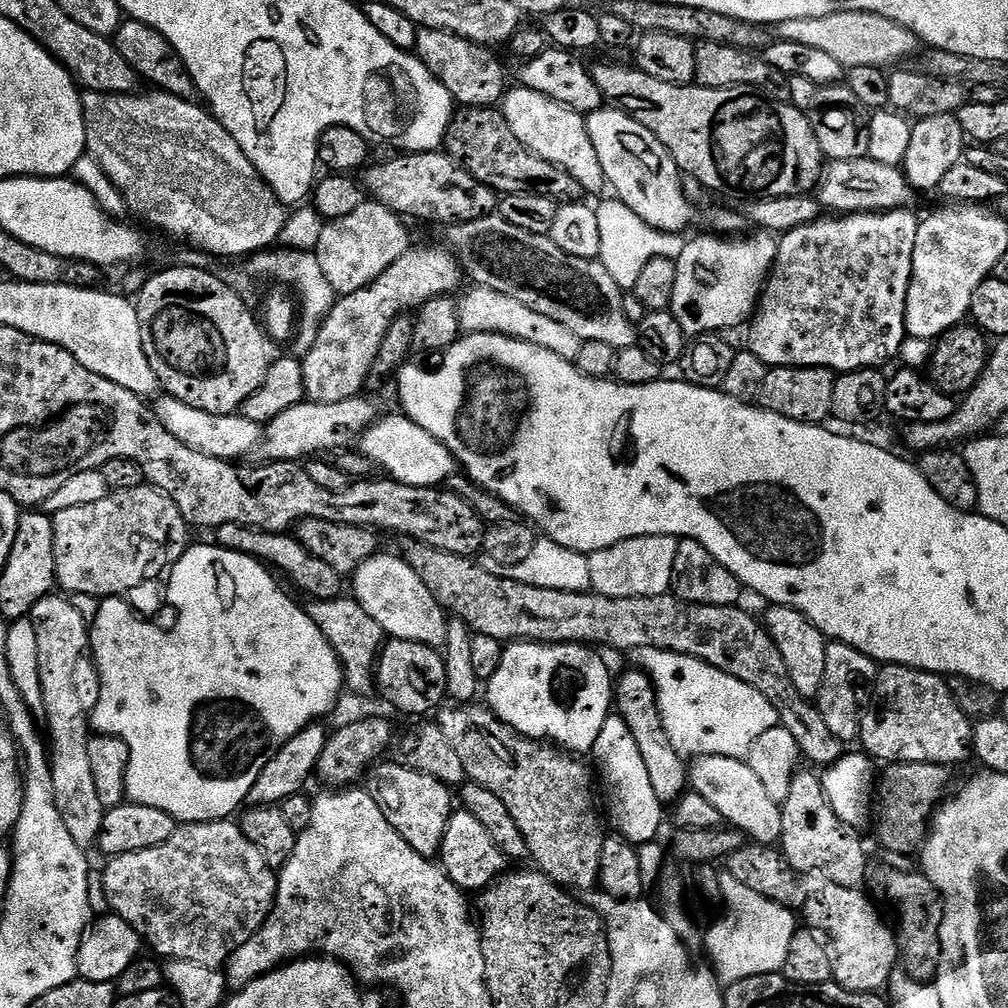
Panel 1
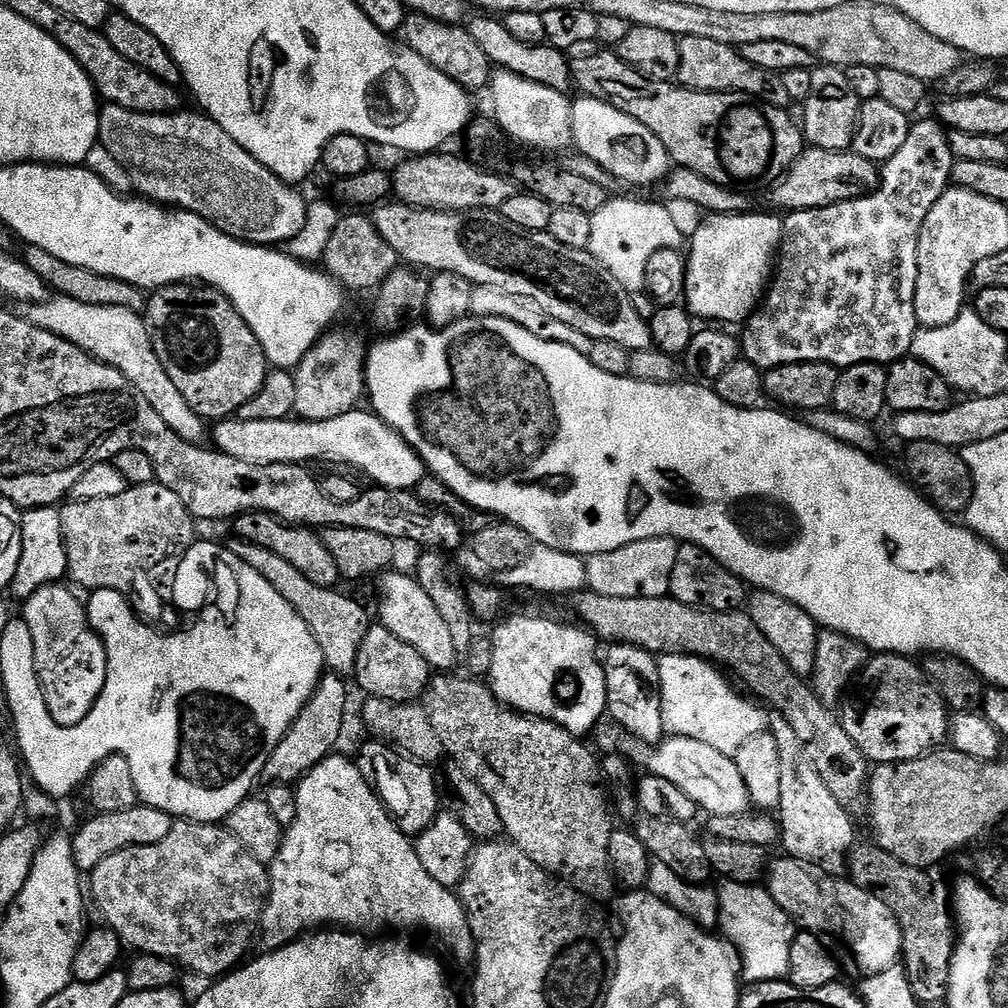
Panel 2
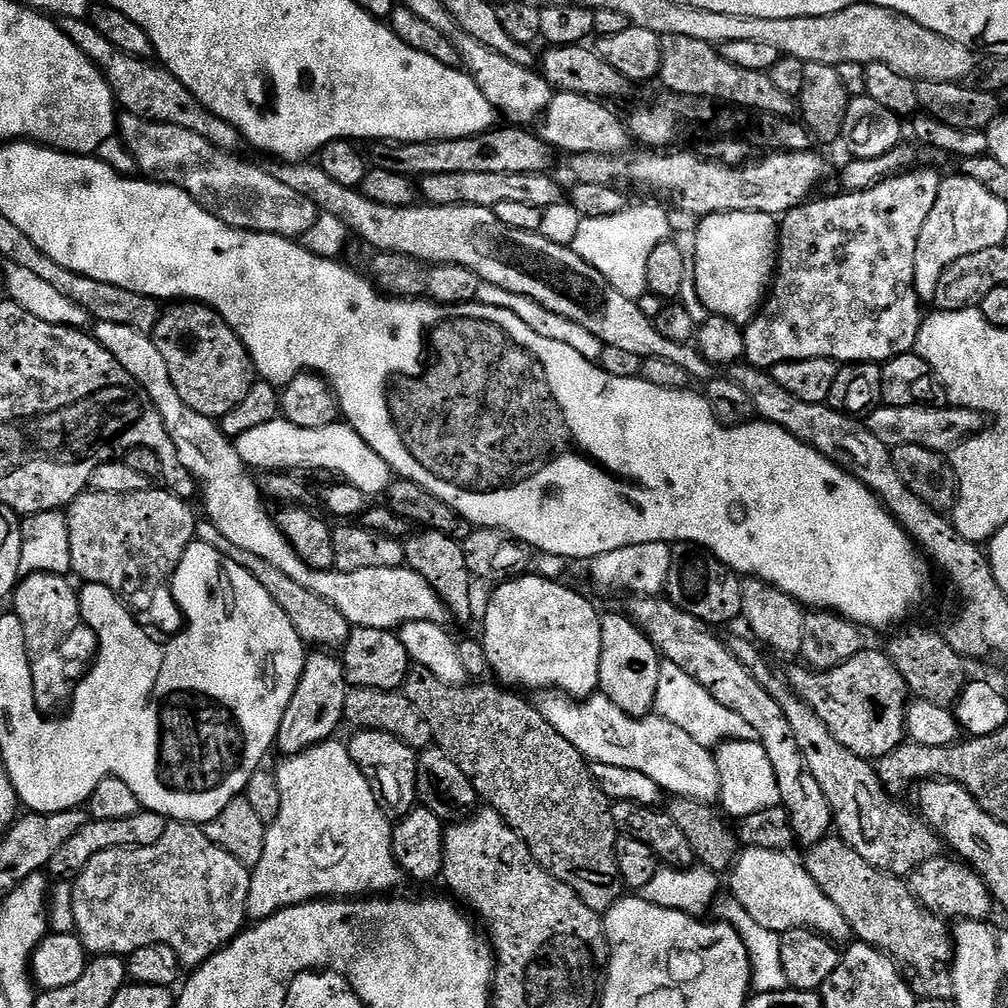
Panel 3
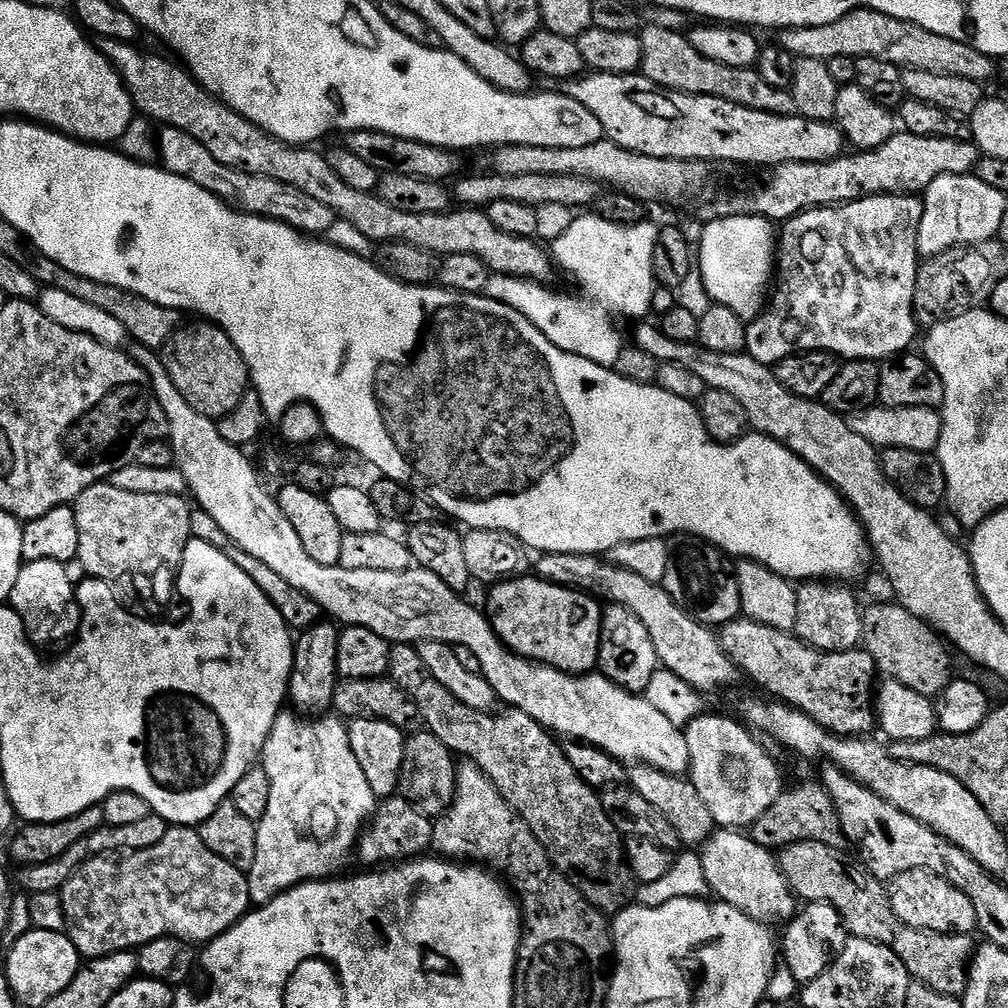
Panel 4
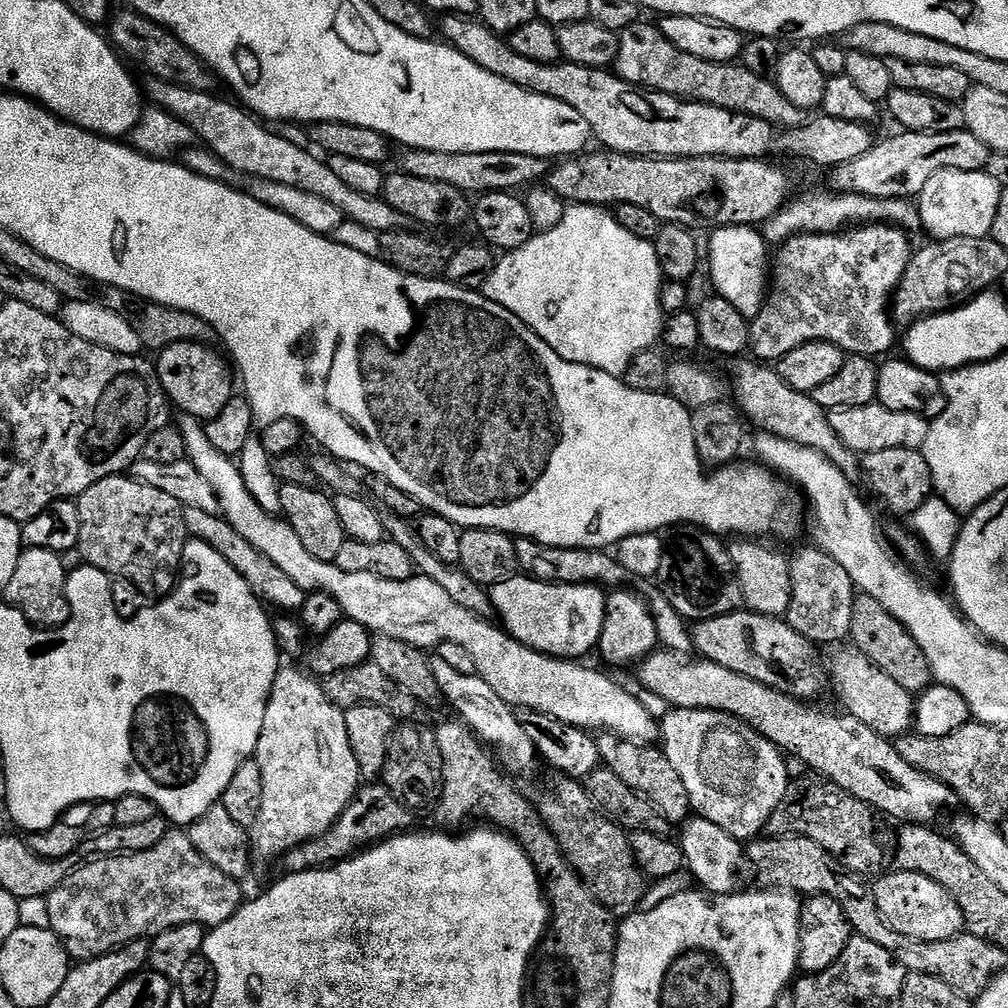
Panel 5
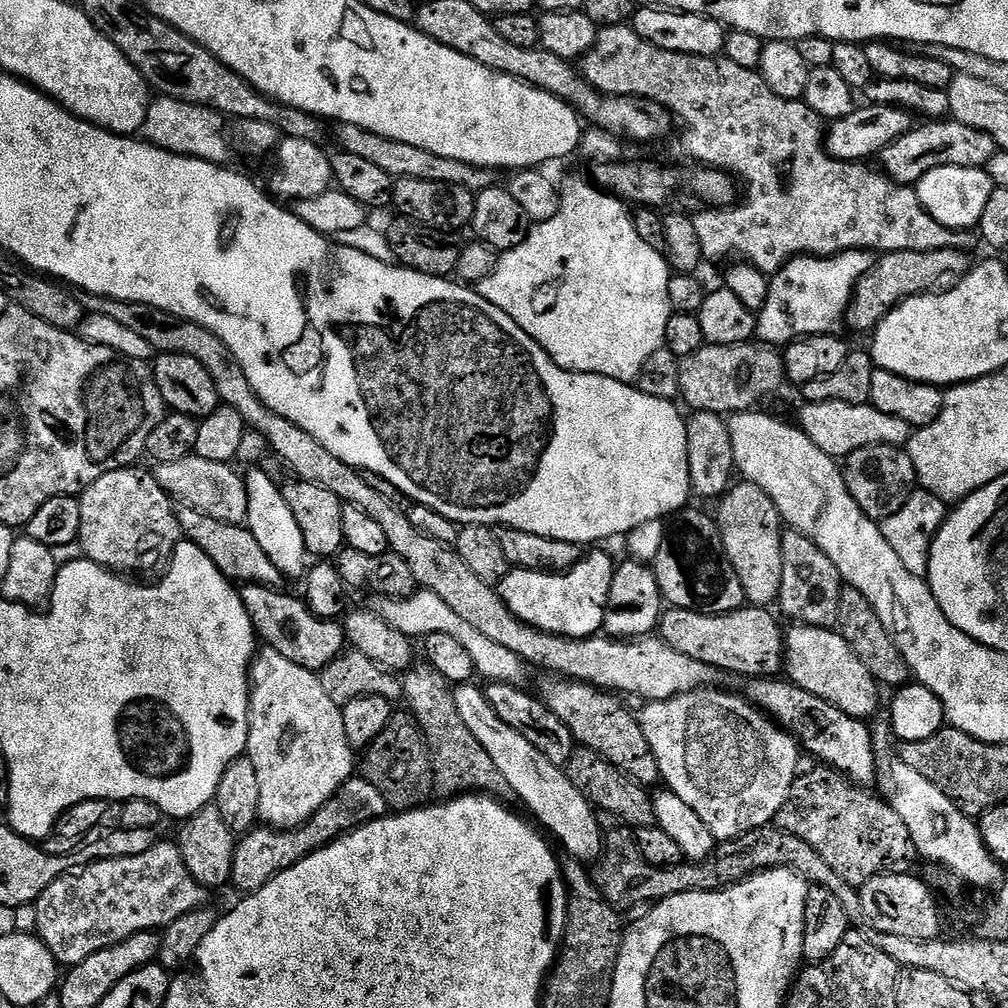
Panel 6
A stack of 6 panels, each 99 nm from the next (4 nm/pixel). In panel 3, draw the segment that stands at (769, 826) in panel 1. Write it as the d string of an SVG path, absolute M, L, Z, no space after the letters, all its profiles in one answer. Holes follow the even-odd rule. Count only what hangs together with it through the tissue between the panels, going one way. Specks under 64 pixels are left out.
M540 690L535 693L536 709L584 755L592 764L622 766L625 770L639 770L646 778L654 778L665 793L686 800L716 802L720 799L720 779L715 755L703 748L686 730L678 730L674 722L664 720L658 714L627 716L610 698L593 694L576 699L565 696L559 690Z

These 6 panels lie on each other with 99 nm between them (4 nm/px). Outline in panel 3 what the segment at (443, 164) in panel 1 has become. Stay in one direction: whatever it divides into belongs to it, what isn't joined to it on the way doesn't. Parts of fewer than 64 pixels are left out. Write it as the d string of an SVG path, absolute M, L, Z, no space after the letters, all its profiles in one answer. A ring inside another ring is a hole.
M543 172L542 174L430 174L423 177L418 184L418 192L424 196L432 206L482 206L483 208L496 209L498 202L518 202L525 206L546 209L565 199L566 192L560 189L560 184L555 180L555 175Z

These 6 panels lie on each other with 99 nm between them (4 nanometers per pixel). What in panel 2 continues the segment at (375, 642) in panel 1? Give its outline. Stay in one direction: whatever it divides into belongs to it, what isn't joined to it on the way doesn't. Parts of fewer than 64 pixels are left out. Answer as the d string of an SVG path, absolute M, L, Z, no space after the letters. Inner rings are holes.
M239 538L227 541L226 546L230 554L246 562L246 566L258 570L258 574L262 574L262 578L266 578L266 582L270 582L270 586L274 586L274 590L278 590L278 594L282 594L290 606L294 606L298 618L302 618L310 634L314 634L314 642L318 642L322 650L327 671L337 676L351 677L356 671L356 652L362 646L362 638L366 638L370 627L367 610L354 597L347 596L341 590L314 586L314 582L310 582L310 578L303 574L298 574L298 570L294 570L286 558L278 558L278 554L266 550L264 546Z

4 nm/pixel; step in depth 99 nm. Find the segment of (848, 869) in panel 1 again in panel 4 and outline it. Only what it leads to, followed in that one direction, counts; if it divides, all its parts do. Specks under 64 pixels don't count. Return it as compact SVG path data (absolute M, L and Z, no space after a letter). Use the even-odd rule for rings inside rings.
M545 552L539 559L540 561L537 562L536 569L534 569L535 575L539 579L563 588L573 588L576 592L586 592L605 605L621 604L626 606L626 610L630 610L630 614L634 614L642 621L642 626L646 626L650 639L654 641L654 654L657 661L668 671L678 674L678 678L682 678L682 682L686 682L697 692L707 694L707 692L714 691L715 688L728 688L736 679L741 679L740 669L728 657L726 650L722 650L719 635L709 625L700 624L694 618L690 618L690 614L686 614L680 609L674 602L674 598L670 598L670 594L665 590L663 584L646 582L646 578L641 578L639 574L633 574L631 570L622 570L622 566L608 563L607 559L600 554L587 556L581 552Z

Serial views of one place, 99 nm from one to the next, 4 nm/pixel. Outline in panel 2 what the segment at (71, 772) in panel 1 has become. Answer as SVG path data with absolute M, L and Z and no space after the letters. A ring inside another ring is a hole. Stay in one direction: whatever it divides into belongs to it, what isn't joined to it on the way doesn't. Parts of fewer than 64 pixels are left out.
M63 583L47 584L42 590L38 590L33 596L23 601L22 618L26 626L33 634L34 654L32 666L36 674L36 682L40 686L40 693L44 695L44 707L48 710L48 717L54 724L77 724L90 714L94 702L102 694L102 686L106 686L106 670L108 659L104 643L99 636L92 631L92 625L88 623L86 608L78 605L77 601L69 595Z

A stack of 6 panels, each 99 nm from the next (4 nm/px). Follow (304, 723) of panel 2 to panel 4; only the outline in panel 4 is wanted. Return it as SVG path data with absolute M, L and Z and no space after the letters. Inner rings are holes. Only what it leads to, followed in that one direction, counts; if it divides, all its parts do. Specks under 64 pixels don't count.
M321 618L317 624L303 629L295 637L292 680L288 684L288 695L291 707L301 717L320 718L327 713L324 711L332 708L332 699L338 683L336 667L340 634L341 629L331 619Z

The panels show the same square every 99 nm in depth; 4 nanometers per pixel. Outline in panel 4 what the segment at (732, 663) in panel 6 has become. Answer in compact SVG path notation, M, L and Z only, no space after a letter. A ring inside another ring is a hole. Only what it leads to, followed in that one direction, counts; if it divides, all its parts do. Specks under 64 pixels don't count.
M747 618L731 620L718 632L722 650L731 658L745 677L749 676L760 688L765 688L769 697L790 704L800 712L805 712L814 722L822 725L827 732L835 736L863 737L871 728L877 727L874 707L874 689L877 687L878 669L874 658L863 650L850 652L819 652L808 644L802 643L792 632L774 630L774 626L762 626Z

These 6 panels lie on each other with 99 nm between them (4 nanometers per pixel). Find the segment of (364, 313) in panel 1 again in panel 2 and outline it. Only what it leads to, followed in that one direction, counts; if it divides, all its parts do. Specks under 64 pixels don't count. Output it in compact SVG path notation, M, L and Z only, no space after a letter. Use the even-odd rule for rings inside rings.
M329 330L320 337L318 343L301 358L294 369L294 413L299 419L326 422L338 418L338 414L357 411L359 400L366 396L364 365L366 363L366 344L352 332Z

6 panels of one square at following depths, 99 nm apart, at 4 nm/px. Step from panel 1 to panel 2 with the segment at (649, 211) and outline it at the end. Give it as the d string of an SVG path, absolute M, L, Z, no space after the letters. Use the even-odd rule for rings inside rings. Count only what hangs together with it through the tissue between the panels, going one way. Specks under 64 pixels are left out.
M581 95L572 100L572 143L575 151L586 158L594 158L598 166L610 170L626 186L648 188L651 184L659 185L670 171L670 161L666 146L658 142L642 122L614 110L604 100L595 100Z

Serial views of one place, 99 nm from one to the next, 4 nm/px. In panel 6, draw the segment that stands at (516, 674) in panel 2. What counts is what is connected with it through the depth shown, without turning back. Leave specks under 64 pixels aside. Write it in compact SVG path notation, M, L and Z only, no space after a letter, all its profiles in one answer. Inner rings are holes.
M600 550L589 551L592 553L589 556L587 553L569 572L553 574L512 568L498 586L502 602L506 602L522 622L543 632L583 640L597 635L603 629L608 609L614 560L596 551Z

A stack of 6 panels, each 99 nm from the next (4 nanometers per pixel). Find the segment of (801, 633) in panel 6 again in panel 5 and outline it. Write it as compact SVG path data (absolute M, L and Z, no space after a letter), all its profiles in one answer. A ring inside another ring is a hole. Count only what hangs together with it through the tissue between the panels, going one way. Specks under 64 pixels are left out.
M844 646L832 656L830 660L830 684L836 688L836 696L841 700L843 711L847 715L858 718L870 730L874 730L879 736L895 738L913 731L916 722L916 700L913 693L902 690L890 674L878 670L866 654L862 654L854 646Z

